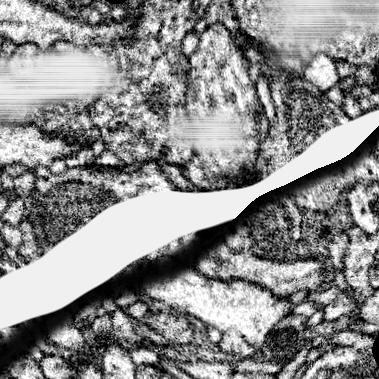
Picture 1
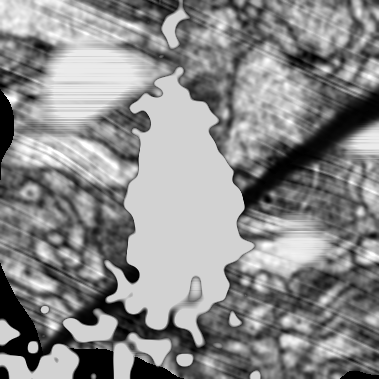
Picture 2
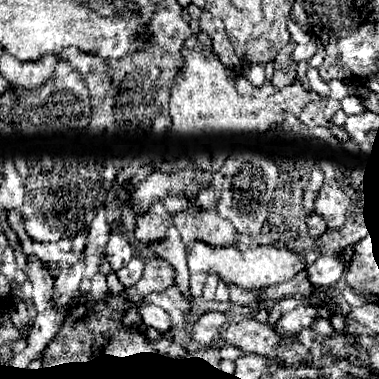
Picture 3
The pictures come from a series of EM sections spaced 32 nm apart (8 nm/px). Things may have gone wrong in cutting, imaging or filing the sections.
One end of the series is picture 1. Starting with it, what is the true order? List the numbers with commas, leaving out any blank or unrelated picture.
1, 2, 3

